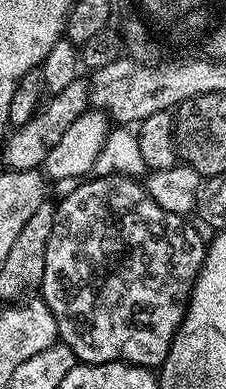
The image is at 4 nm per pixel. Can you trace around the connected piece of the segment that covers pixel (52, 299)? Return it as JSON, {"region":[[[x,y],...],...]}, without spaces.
{"region":[[[130,174],[86,178],[72,194],[57,201],[52,238],[48,238],[44,258],[40,299],[52,310],[61,343],[70,347],[75,361],[107,364],[122,360],[158,370],[170,353],[176,330],[182,325],[186,301],[202,269],[207,245],[189,219],[158,206],[134,178]]]}

